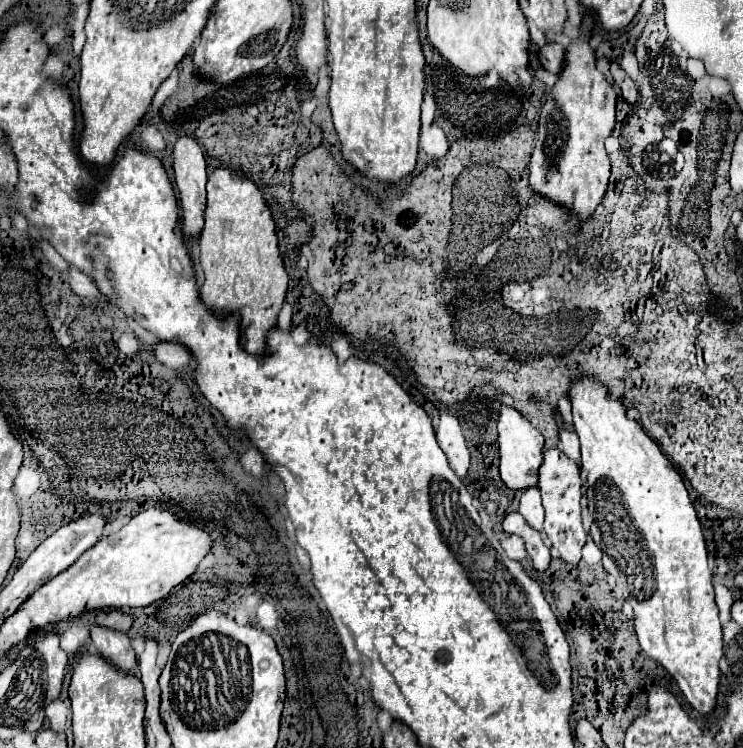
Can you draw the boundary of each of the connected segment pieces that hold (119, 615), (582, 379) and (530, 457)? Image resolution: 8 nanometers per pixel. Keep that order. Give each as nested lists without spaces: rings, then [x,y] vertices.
[[[98,611],[96,615],[96,623],[98,625],[106,625],[110,629],[120,629],[120,631],[128,631],[134,623],[134,619],[122,611]]]
[[[580,375],[570,381],[568,395],[574,429],[582,447],[582,469],[586,471],[588,511],[592,515],[590,535],[600,541],[604,553],[602,565],[616,579],[618,587],[630,589],[628,601],[634,609],[634,629],[640,647],[676,679],[690,705],[698,713],[708,715],[716,705],[720,681],[718,661],[722,657],[722,627],[714,603],[712,571],[708,567],[702,527],[684,481],[660,447],[644,433],[640,423],[626,415],[624,403],[610,397],[606,383],[598,381],[594,375]]]
[[[500,405],[498,409],[498,449],[500,449],[500,477],[510,489],[528,489],[538,483],[538,469],[542,465],[542,433],[532,427],[514,407]]]

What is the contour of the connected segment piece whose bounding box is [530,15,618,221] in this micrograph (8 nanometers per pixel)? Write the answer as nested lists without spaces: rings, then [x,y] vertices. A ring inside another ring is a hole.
[[[586,15],[580,23],[580,37],[572,39],[566,49],[566,65],[562,67],[562,75],[554,83],[552,91],[542,105],[540,123],[538,123],[538,141],[530,161],[530,185],[534,191],[546,195],[548,199],[572,209],[580,219],[588,219],[594,209],[600,205],[610,177],[610,159],[604,149],[604,141],[610,137],[614,129],[614,111],[616,111],[616,91],[606,81],[606,77],[596,69],[594,49],[588,45],[592,33],[594,17]]]

